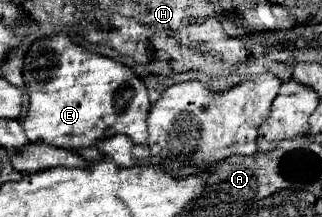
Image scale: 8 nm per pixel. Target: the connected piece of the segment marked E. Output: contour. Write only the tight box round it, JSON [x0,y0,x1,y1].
[23,34,151,148]

